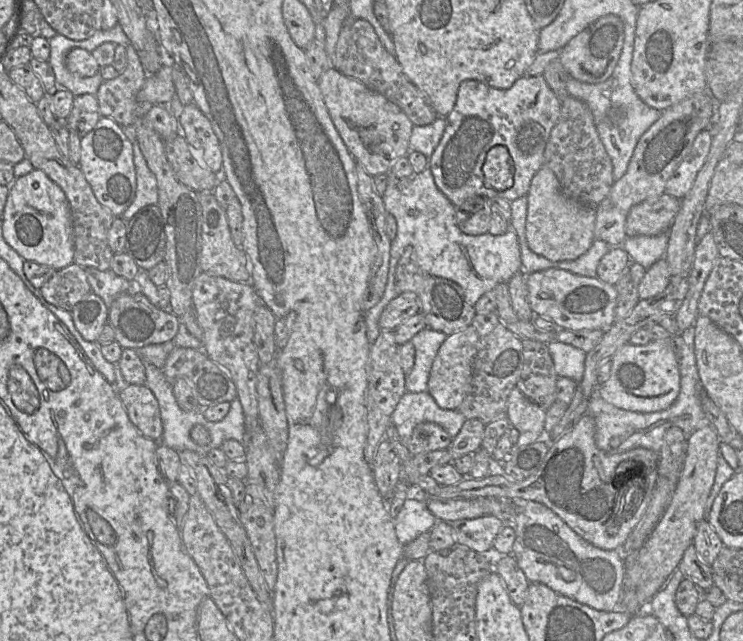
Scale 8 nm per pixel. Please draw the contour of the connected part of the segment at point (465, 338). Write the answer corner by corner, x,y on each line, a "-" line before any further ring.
473,325
447,336
432,364
428,392
442,409
457,410
470,391
473,365
481,337

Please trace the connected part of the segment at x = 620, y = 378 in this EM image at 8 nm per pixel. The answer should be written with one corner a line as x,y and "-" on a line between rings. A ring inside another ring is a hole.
673,337
646,345
626,343
611,358
610,377
598,386
599,395
617,408
651,413
670,407
680,392
680,369

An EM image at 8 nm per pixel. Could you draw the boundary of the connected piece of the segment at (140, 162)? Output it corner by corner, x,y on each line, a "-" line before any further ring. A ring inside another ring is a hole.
135,125
123,127
124,132
133,146
133,159
136,171
136,194
133,202
120,216
125,221
130,220
134,214
143,207
158,203
158,188
156,177
149,169
135,138

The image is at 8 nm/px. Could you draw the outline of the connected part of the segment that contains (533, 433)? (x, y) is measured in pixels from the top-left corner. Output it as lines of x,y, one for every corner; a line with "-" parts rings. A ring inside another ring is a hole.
515,387
509,395
506,416
512,427
519,431
518,442
512,445
510,454
534,443
545,434
546,410
529,400
518,387

